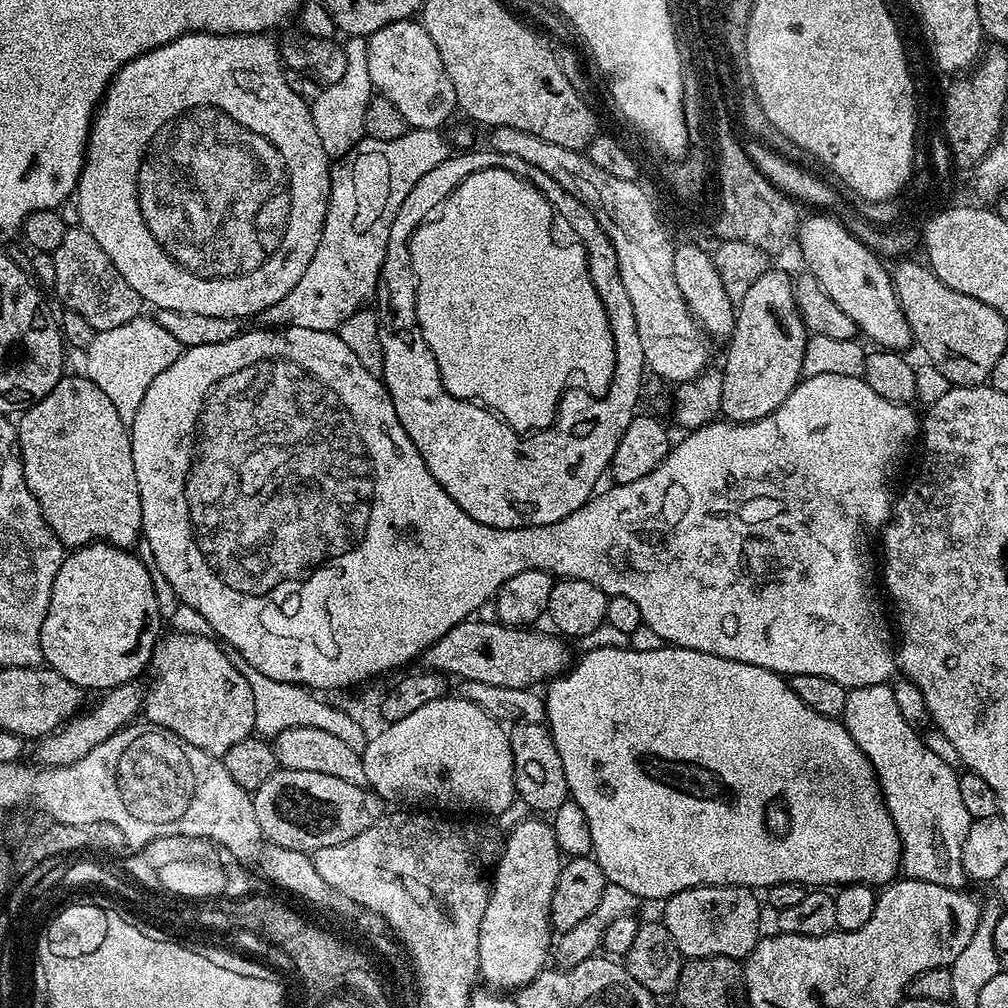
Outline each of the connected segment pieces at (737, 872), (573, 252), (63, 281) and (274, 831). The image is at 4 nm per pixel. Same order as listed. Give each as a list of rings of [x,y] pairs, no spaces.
[[[623,646],[623,648],[596,648],[593,652],[586,653],[581,660],[579,657],[575,661],[571,670],[565,672],[563,676],[557,676],[547,685],[547,688],[546,724],[558,746],[558,754],[562,754],[562,770],[566,770],[566,782],[571,799],[575,800],[578,806],[582,806],[582,814],[586,814],[586,818],[590,822],[590,838],[592,839],[594,858],[602,866],[604,879],[607,883],[617,884],[625,890],[630,890],[630,894],[640,897],[641,901],[657,900],[657,902],[663,902],[682,890],[701,888],[704,884],[734,884],[741,888],[767,890],[773,884],[781,884],[782,882],[794,882],[805,886],[832,886],[828,884],[836,884],[835,886],[845,884],[883,886],[897,879],[902,868],[900,834],[892,821],[892,815],[888,813],[888,803],[884,800],[884,789],[881,787],[880,777],[876,775],[876,769],[864,757],[862,750],[845,730],[843,723],[839,719],[823,716],[810,710],[810,706],[806,706],[806,702],[802,702],[802,698],[798,698],[798,694],[794,694],[791,683],[781,673],[771,672],[762,666],[750,666],[746,662],[734,662],[726,658],[718,658],[714,654],[706,654],[689,648],[663,646],[660,649],[639,652],[629,646]]]
[[[507,167],[487,168],[486,170],[475,172],[466,177],[465,180],[450,193],[439,211],[437,211],[427,222],[421,224],[418,231],[412,235],[412,241],[408,243],[410,246],[412,269],[416,275],[416,317],[418,318],[418,326],[422,330],[422,338],[426,338],[426,346],[430,346],[430,350],[434,354],[434,362],[440,371],[440,377],[444,383],[444,388],[454,398],[458,398],[459,400],[471,400],[487,408],[489,412],[496,413],[504,423],[509,424],[512,429],[521,434],[542,432],[556,421],[556,414],[560,406],[560,401],[565,393],[569,391],[568,383],[571,382],[572,376],[576,376],[577,381],[575,383],[583,386],[592,396],[604,396],[608,392],[608,387],[612,381],[614,362],[616,361],[616,355],[614,354],[614,338],[610,334],[610,322],[606,318],[606,310],[602,306],[602,298],[598,298],[596,281],[592,278],[592,269],[584,253],[584,248],[578,242],[571,242],[572,244],[568,245],[556,244],[555,238],[552,237],[552,216],[554,220],[554,209],[552,205],[546,202],[546,198],[542,198],[542,194],[538,189],[534,186],[530,186],[530,182],[518,178],[515,171],[509,170]]]
[[[69,227],[66,238],[62,238],[62,246],[58,246],[51,257],[54,262],[55,299],[67,311],[82,314],[82,318],[86,318],[97,332],[114,330],[114,326],[122,326],[141,315],[144,299],[134,286],[130,286],[130,282],[126,282],[126,278],[122,278],[122,274],[118,274],[118,266],[106,258],[106,250],[94,242],[84,227]]]
[[[280,768],[252,796],[254,814],[258,818],[263,839],[269,844],[294,851],[313,853],[318,848],[338,846],[342,842],[350,842],[362,830],[370,830],[385,815],[386,804],[380,795],[363,784],[346,782],[343,778],[334,778],[330,774],[314,774],[314,770],[286,770]]]

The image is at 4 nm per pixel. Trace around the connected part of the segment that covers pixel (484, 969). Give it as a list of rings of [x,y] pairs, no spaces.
[[[544,818],[524,820],[512,833],[507,833],[504,849],[500,851],[500,861],[496,863],[492,877],[492,893],[488,895],[486,914],[482,914],[482,922],[478,930],[478,962],[479,979],[485,980],[492,990],[519,990],[534,979],[539,972],[545,971],[550,960],[550,949],[554,944],[552,926],[552,892],[560,877],[562,853],[554,838],[551,823]]]

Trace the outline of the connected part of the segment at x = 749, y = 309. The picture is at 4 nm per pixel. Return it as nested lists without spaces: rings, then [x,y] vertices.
[[[775,270],[764,272],[762,278],[746,290],[736,308],[736,325],[727,341],[728,353],[721,371],[723,419],[751,424],[782,406],[802,379],[802,358],[809,335],[796,304],[793,277]]]

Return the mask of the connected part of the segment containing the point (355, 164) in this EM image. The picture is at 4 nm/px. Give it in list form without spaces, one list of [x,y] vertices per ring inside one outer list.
[[[413,128],[402,138],[378,142],[367,138],[358,141],[332,168],[332,193],[318,250],[298,286],[274,306],[262,313],[265,325],[302,330],[336,332],[350,314],[360,311],[376,295],[376,283],[386,258],[390,226],[406,202],[406,194],[434,166],[449,159],[450,144],[443,131]]]

